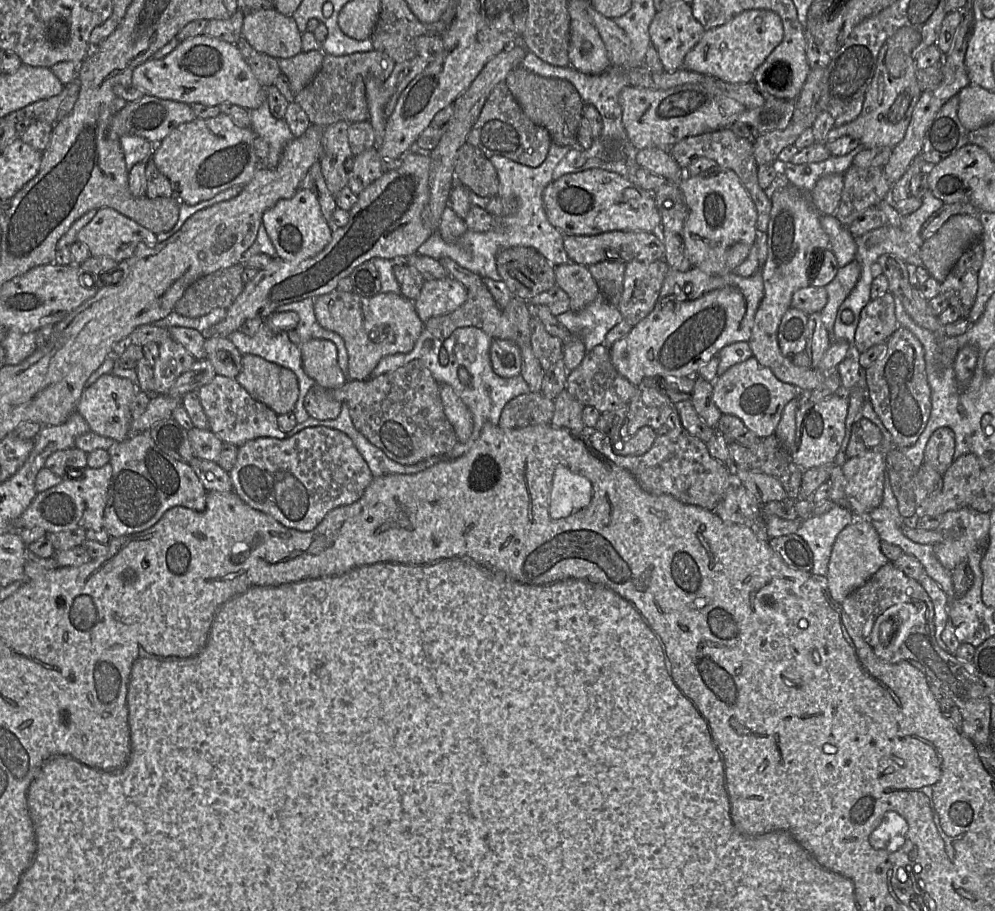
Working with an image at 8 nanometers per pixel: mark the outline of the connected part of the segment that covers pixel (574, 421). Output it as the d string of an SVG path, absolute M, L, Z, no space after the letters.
M566 389L553 400L555 405L551 426L566 428L573 433L587 433L588 429L582 420L584 406L571 396Z

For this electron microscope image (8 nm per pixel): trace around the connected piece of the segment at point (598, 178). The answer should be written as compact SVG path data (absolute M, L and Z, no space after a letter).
M593 168L563 175L545 188L543 204L549 222L564 235L591 236L609 231L660 234L662 220L653 193L615 172Z

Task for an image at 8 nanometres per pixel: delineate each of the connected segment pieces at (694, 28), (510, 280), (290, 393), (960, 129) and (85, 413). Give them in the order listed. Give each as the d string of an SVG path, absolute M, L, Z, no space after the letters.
M676 2L657 11L649 25L649 35L664 71L681 69L686 54L705 32L706 29L694 18L691 4Z
M532 247L503 249L496 265L513 297L530 301L556 286L555 267Z
M252 354L243 355L241 365L235 379L252 398L268 406L277 415L293 412L299 396L299 385L291 370Z
M958 94L949 99L932 119L926 132L921 157L927 165L934 166L943 159L951 156L963 146L969 144L969 131L962 125L958 117Z
M113 373L104 374L84 389L76 406L76 411L87 421L91 432L112 438L116 442L123 442L131 436L130 404L137 391L136 385L131 380L118 377Z

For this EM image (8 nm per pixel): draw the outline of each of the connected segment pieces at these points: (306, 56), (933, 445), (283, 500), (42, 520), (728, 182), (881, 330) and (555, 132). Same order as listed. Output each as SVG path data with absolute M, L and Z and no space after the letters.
M317 50L301 52L287 59L277 59L281 73L285 75L289 80L290 88L293 93L293 98L295 95L301 92L319 72L323 62L323 57L324 54L320 50Z
M947 427L938 428L930 436L925 450L924 462L943 475L953 462L954 433Z
M323 426L306 428L296 435L287 437L285 439L260 437L246 442L244 445L239 447L236 463L229 474L233 484L233 491L241 498L243 502L258 511L270 515L284 527L303 532L313 530L333 509L340 506L352 504L359 500L360 497L363 495L365 489L374 478L370 472L367 463L360 455L358 450L355 448L352 440L346 434L339 430Z
M110 463L96 469L86 467L81 471L78 479L65 479L57 486L37 493L28 508L16 520L14 530L41 527L48 534L74 529L96 532L103 530L103 515L108 500L111 477Z
M657 147L639 150L636 161L639 167L677 183L680 187L687 207L684 239L692 268L711 275L733 273L749 255L758 233L755 205L737 174L716 165L697 176L689 177L668 150Z
M889 292L871 299L861 310L854 336L853 346L859 353L887 342L897 329L895 304Z
M523 66L511 71L505 83L530 120L549 131L553 143L571 148L579 145L579 129L584 118L585 103L572 83L540 76Z

